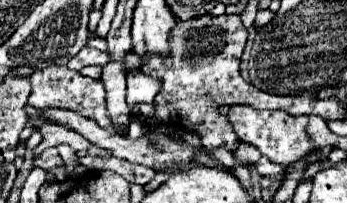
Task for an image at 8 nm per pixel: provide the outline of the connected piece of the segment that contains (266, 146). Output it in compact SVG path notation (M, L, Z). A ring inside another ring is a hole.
M238 104L238 106L230 106L228 120L232 122L234 132L240 136L242 142L254 144L268 160L278 162L280 166L290 166L318 148L306 132L308 128L308 116L306 115L290 116L282 110L256 110L256 108Z

